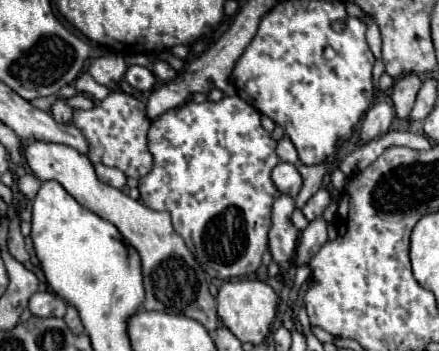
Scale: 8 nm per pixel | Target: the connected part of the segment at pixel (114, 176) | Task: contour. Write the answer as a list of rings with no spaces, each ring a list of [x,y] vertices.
[[[95,164],[93,168],[95,168],[95,174],[97,174],[97,178],[99,178],[101,182],[105,182],[105,184],[109,184],[109,186],[113,186],[113,188],[123,188],[123,186],[125,186],[127,176],[125,176],[121,170],[109,168],[109,166],[103,166],[103,164]]]

